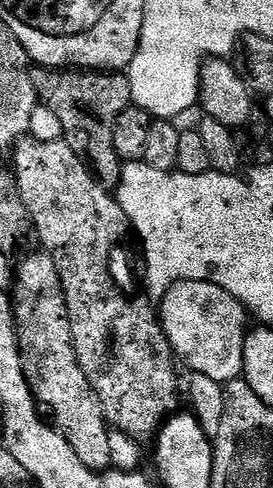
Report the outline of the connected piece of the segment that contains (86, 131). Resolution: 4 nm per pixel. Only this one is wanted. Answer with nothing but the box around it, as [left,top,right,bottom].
[34,70,132,190]

